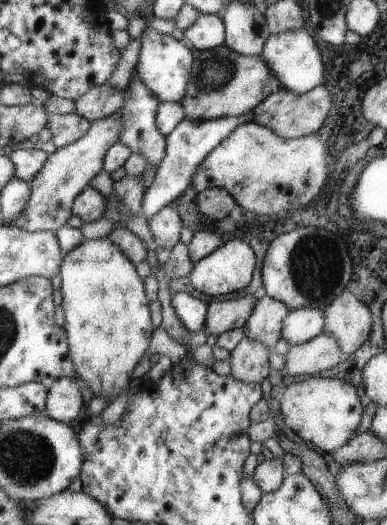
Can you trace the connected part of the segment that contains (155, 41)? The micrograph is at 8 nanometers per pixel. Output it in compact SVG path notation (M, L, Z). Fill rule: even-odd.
M149 24L139 36L142 46L132 77L143 82L161 102L180 102L187 95L188 85L191 83L194 49L174 36L175 34L158 33Z

